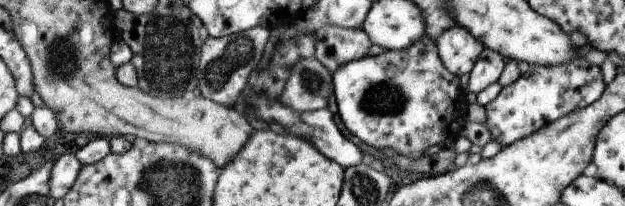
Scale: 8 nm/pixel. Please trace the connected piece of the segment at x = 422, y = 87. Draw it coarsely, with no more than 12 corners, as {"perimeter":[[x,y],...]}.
{"perimeter":[[426,35],[331,75],[340,121],[422,158],[466,122]]}

